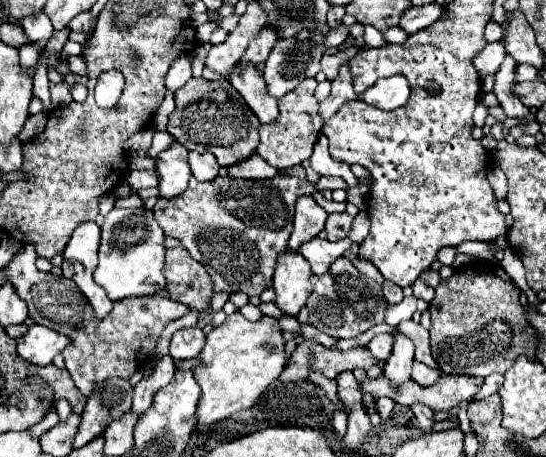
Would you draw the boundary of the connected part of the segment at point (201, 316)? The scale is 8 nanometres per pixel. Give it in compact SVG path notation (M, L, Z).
M166 238L166 264L164 264L166 292L170 300L182 302L190 310L198 312L198 326L212 322L210 298L214 294L214 284L210 274L198 264L180 240Z

